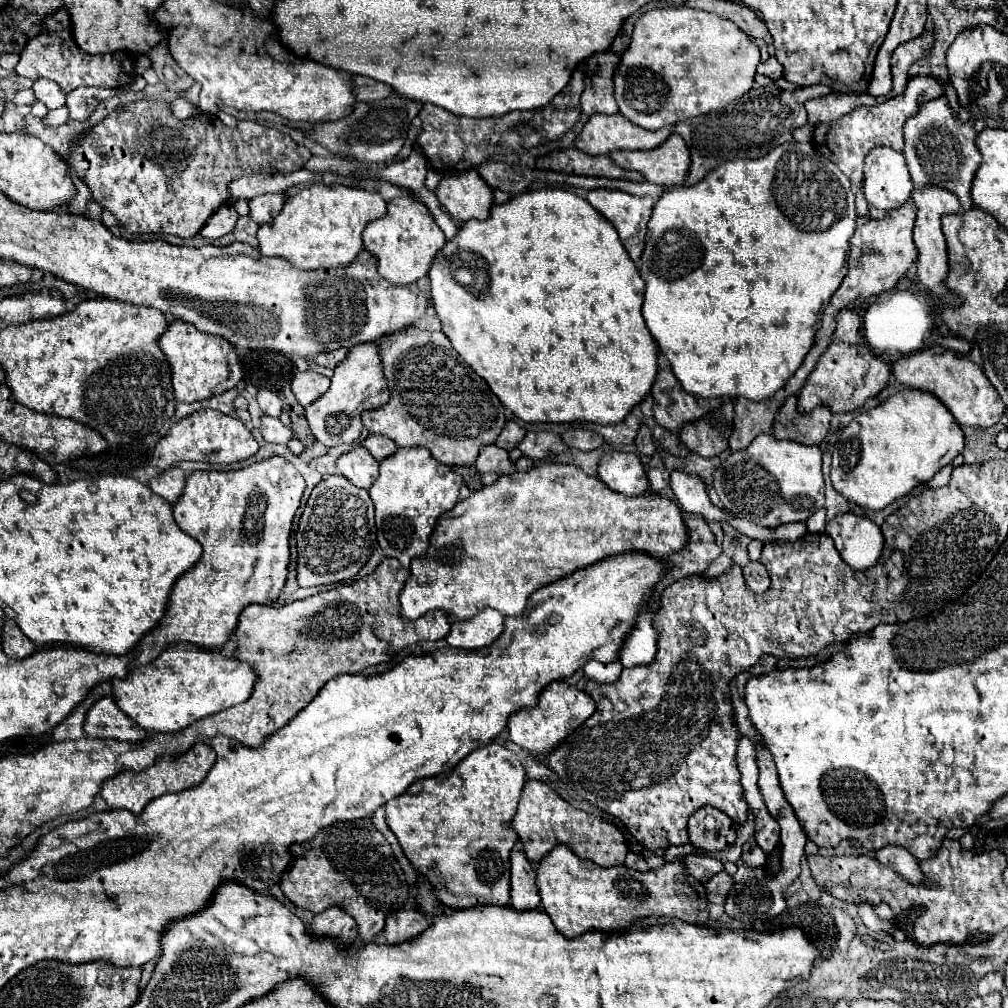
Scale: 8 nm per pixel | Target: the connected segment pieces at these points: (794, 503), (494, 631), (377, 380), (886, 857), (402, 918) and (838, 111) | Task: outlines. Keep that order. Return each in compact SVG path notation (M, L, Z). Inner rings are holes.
M758 435L748 449L738 451L738 459L726 459L714 469L712 487L716 489L722 509L734 517L744 517L760 527L778 527L784 523L804 523L810 515L824 507L824 477L822 477L822 451L794 441L780 441L774 435Z
M486 607L468 621L454 621L446 637L450 647L476 651L492 645L504 631L504 615Z
M360 343L354 345L348 357L334 369L332 385L326 391L326 395L322 395L310 407L306 407L306 419L314 439L324 443L326 447L352 443L360 437L362 431L362 411L382 407L388 399L390 393L382 373L382 361L378 357L376 343Z
M898 845L882 847L882 849L878 849L876 859L882 865L890 867L892 871L896 871L898 875L902 875L912 885L924 885L924 881L926 881L926 875L922 875L918 861L904 847L898 847Z
M402 909L402 911L396 911L394 915L390 915L390 919L386 919L384 937L388 943L398 945L398 943L406 943L406 941L416 939L428 927L430 927L428 919L422 917L418 911Z
M830 93L830 95L818 97L818 99L808 99L806 101L808 123L818 125L818 123L836 121L858 105L872 105L872 101L874 101L872 95L850 95L850 93L846 93L846 95Z

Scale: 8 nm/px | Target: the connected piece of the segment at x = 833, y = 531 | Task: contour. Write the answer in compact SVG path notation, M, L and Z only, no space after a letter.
M854 513L836 515L832 521L828 521L826 533L832 537L840 557L852 569L872 567L884 547L880 527L868 517L860 517Z

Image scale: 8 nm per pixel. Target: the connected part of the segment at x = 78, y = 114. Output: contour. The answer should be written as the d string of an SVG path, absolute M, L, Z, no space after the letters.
M78 87L66 95L66 107L70 111L70 119L84 121L100 101L120 95L118 89L96 89L96 87Z

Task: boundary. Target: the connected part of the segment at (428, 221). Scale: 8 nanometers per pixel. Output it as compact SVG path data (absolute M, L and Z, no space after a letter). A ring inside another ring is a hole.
M408 195L388 201L388 213L382 219L372 221L364 229L362 239L364 247L378 257L380 275L394 285L416 283L420 277L424 277L434 255L442 249L442 243L446 243L444 231L438 227L428 207Z

